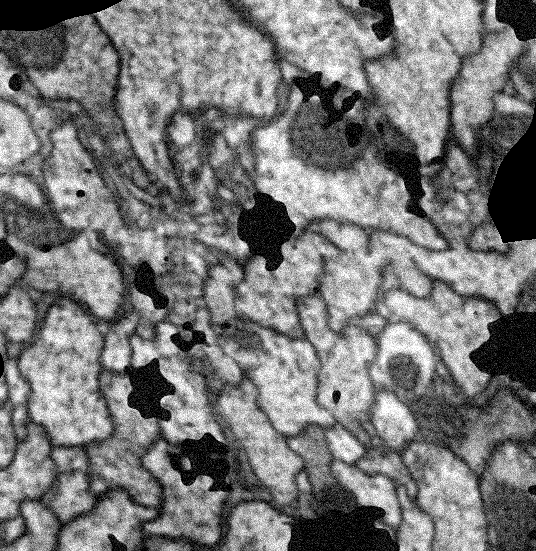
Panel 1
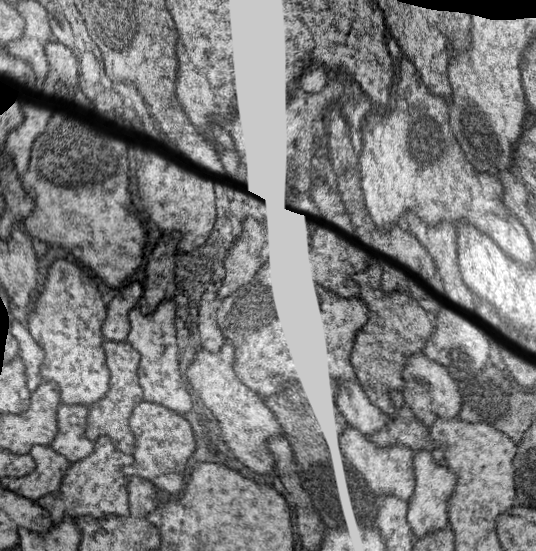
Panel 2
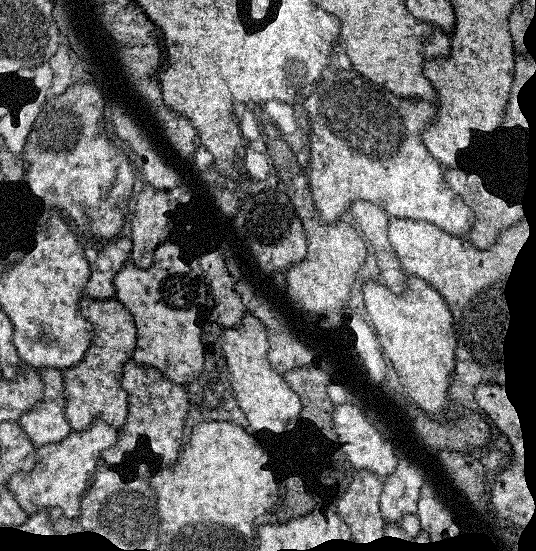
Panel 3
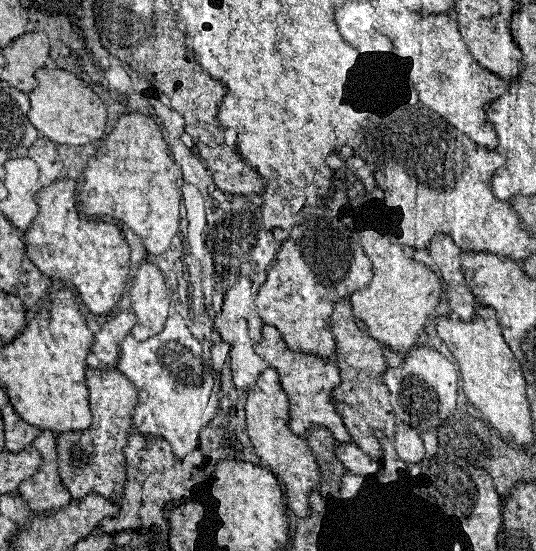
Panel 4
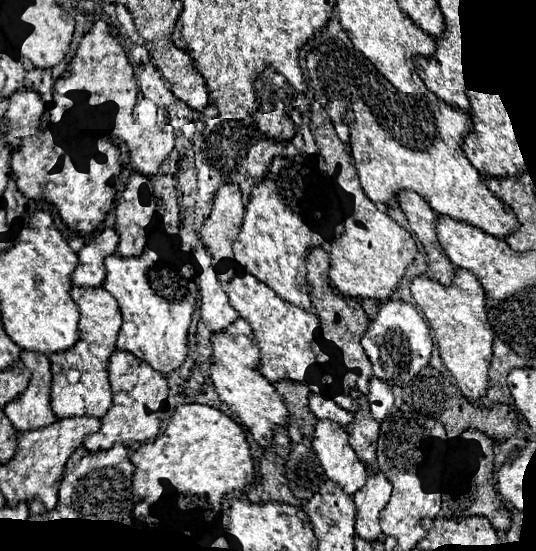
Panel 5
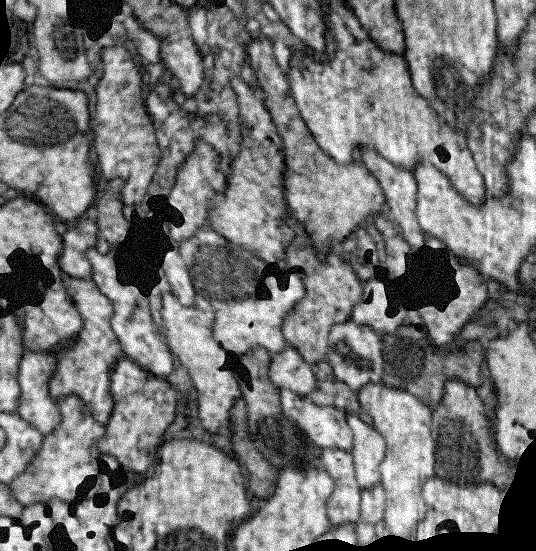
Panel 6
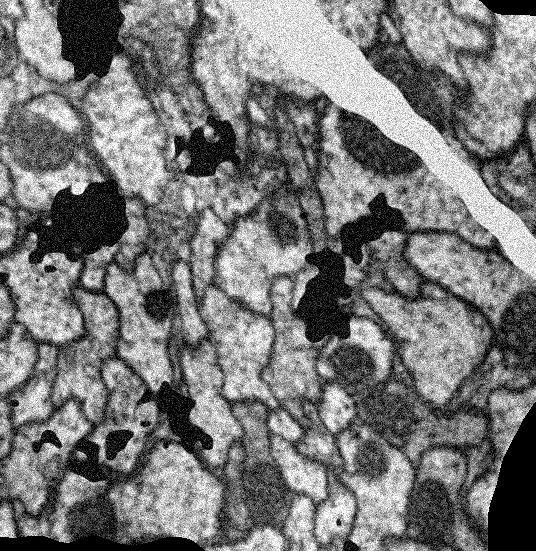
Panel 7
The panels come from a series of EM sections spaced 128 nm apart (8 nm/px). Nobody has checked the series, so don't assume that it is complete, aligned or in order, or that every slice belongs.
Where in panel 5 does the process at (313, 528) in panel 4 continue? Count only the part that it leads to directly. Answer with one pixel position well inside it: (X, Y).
(273, 488)

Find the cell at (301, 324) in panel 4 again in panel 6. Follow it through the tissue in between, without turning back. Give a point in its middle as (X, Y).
(249, 217)

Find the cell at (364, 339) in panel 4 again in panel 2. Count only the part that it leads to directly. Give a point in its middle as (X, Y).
(400, 322)

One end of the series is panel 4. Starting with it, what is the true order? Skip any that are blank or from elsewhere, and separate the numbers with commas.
4, 5, 3, 7, 1, 2, 6

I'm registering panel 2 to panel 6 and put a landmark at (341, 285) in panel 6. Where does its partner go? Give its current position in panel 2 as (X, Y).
(404, 300)

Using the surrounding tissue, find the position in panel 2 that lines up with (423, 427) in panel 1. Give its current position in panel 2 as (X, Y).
(471, 417)

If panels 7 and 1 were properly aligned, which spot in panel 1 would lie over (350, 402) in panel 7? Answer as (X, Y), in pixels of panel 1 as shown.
(416, 428)

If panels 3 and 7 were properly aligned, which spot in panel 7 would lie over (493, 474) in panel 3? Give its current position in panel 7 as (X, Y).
(474, 494)

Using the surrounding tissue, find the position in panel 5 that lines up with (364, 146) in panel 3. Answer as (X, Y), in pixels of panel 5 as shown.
(386, 114)

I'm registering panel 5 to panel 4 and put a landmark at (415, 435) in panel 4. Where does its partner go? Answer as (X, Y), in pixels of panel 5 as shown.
(391, 401)

